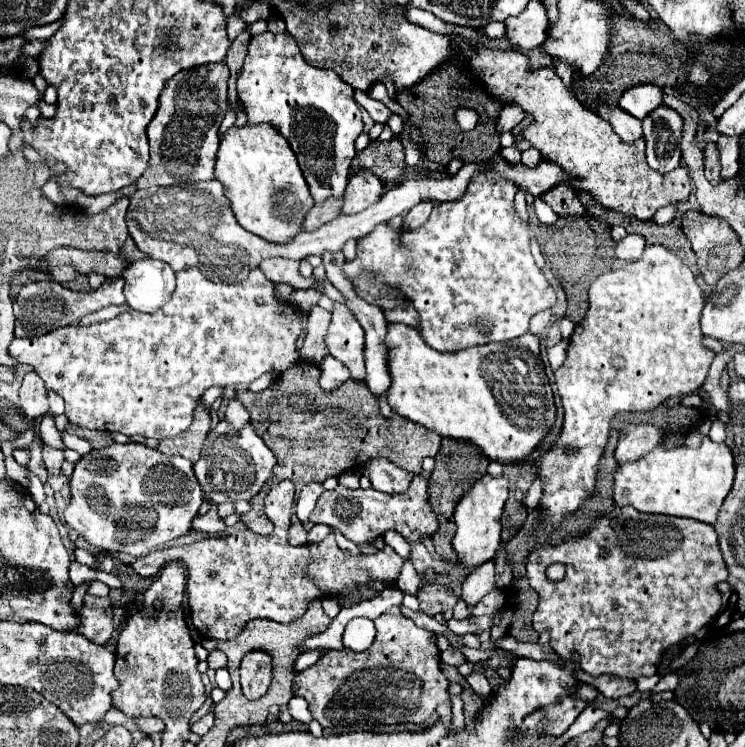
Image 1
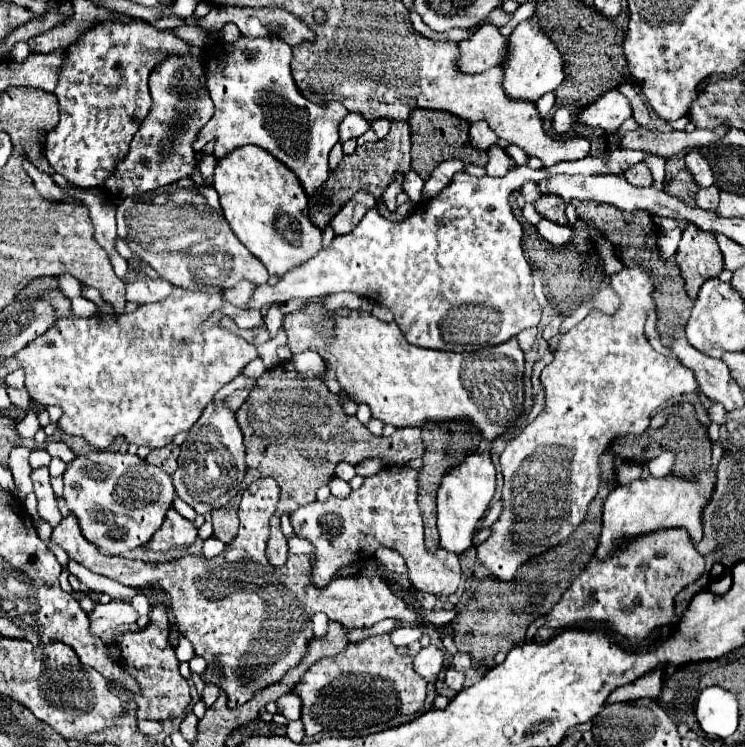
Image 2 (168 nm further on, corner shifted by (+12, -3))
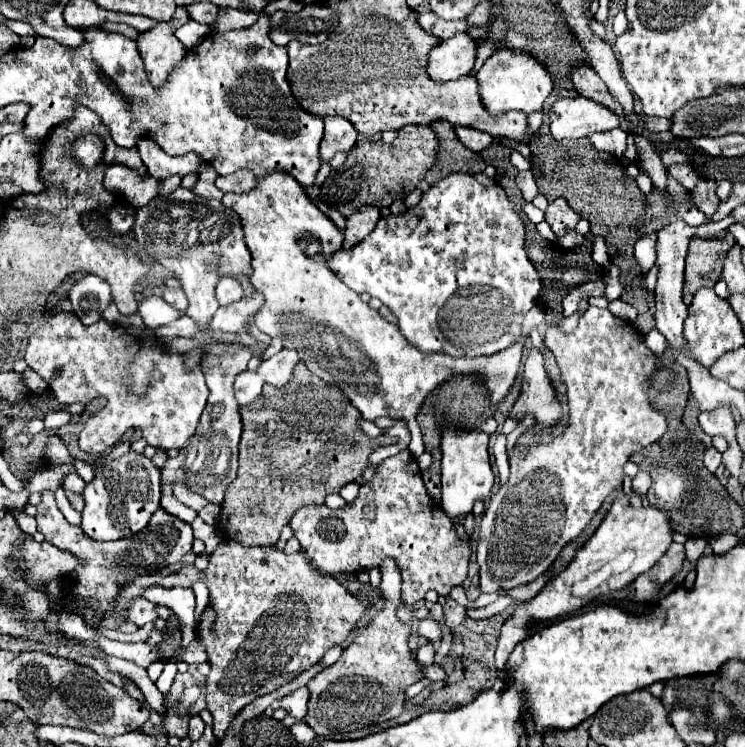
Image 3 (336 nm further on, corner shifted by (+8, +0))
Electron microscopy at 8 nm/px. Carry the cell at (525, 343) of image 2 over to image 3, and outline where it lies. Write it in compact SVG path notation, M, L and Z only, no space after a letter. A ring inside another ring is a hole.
M530 349L524 361L524 385L522 395L512 407L510 415L524 417L526 413L532 413L536 417L536 427L530 429L530 433L538 433L544 427L554 427L560 421L560 405L554 395L554 387L550 385L550 379L544 369L542 353L538 349Z

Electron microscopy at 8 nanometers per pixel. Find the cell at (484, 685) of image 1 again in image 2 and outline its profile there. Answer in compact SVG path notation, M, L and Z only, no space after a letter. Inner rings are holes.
M448 668L444 682L446 682L446 686L452 688L454 692L460 692L460 690L464 688L464 674L458 672L458 670L454 670L454 668Z

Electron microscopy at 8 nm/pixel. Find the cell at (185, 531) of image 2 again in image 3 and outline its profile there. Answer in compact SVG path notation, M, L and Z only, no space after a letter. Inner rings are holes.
M48 489L42 491L36 521L38 521L38 531L44 533L46 541L50 541L56 547L60 547L64 551L70 551L70 553L74 553L76 557L82 559L84 567L76 569L78 579L76 579L76 583L68 585L68 595L76 597L76 599L82 599L82 601L86 601L86 599L96 599L98 601L98 605L90 605L92 611L88 611L84 615L86 623L90 623L90 625L96 625L98 617L104 617L106 613L112 611L112 605L114 605L114 599L118 595L120 585L132 581L138 575L138 569L154 571L154 569L166 567L166 565L174 565L192 549L192 541L194 541L190 523L170 515L164 509L158 509L152 515L152 519L150 519L150 523L144 531L140 531L140 533L136 533L128 539L98 543L98 541L90 539L80 527L70 525L64 519L64 515L56 507L54 493L48 491Z

